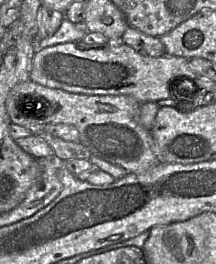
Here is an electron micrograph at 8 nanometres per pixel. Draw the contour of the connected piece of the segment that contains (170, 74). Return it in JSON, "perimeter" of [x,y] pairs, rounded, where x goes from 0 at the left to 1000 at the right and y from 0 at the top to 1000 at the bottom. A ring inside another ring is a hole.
{"perimeter":[[[301,159],[171,186],[153,216],[134,303],[245,337],[282,337],[329,352],[398,360],[588,360],[644,390],[833,386],[829,326],[843,303],[917,288],[880,254],[875,223],[829,212],[755,208],[741,216],[671,212],[611,178],[556,159],[500,159],[477,170],[394,167],[384,159]]]}

